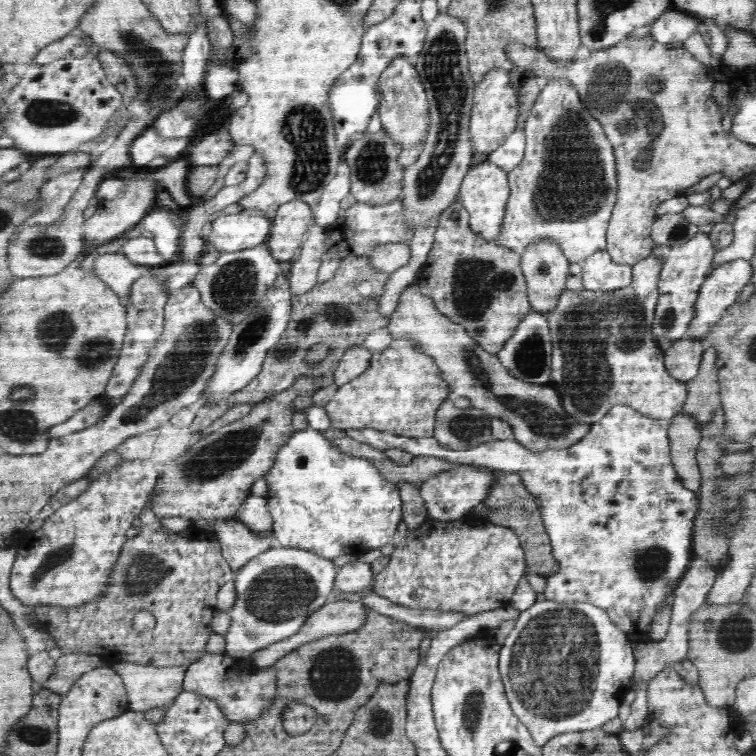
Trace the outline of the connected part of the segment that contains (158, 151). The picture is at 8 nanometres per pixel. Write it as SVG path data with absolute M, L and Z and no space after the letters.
M150 125L138 138L134 139L130 147L132 165L147 170L147 165L156 156L174 158L187 151L189 146L199 139L199 136L186 136L184 138L162 138L155 127Z

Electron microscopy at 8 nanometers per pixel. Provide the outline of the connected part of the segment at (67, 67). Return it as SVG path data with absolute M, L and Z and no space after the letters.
M69 53L45 65L32 63L20 82L4 95L10 109L2 122L4 134L12 137L14 148L26 153L62 155L86 149L123 106L122 98L107 79L102 63L92 54L76 58Z

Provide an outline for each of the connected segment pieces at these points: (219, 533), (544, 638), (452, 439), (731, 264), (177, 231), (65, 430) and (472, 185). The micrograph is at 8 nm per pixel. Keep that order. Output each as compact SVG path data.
M236 518L215 519L211 525L224 560L233 572L240 570L248 560L277 545L273 529L265 535L256 534Z
M544 599L536 601L528 610L521 611L515 619L514 628L510 631L499 650L498 668L506 697L514 715L528 728L534 742L541 747L557 734L579 733L580 731L593 730L596 727L601 728L606 722L617 718L620 706L624 703L624 696L631 690L633 685L635 664L636 657L634 656L633 643L630 642L628 635L611 621L605 610L587 602L554 602L553 600Z
M449 397L436 412L433 437L452 450L468 450L492 441L491 416L474 407L460 409Z
M734 259L715 267L700 288L699 297L695 304L695 317L690 321L686 336L704 341L706 334L710 330L714 330L716 322L722 318L725 310L728 310L730 305L736 302L738 294L751 281L752 276L753 266L751 261L746 259Z
M156 203L141 221L144 222L141 224L143 228L152 233L156 249L166 264L180 261L180 238L183 229L174 224L174 219L179 215L181 213Z
M91 401L82 410L74 413L72 418L69 418L62 424L52 426L50 428L50 438L62 438L67 434L74 434L80 432L80 430L86 430L86 428L98 424L109 412L108 406L104 401Z
M489 160L469 169L461 182L457 200L468 211L470 229L489 243L493 243L502 232L510 193L508 172Z

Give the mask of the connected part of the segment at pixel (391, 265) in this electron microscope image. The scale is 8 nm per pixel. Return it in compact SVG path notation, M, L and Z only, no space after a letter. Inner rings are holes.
M388 243L376 246L367 259L374 271L392 274L406 265L411 257L411 248L406 243Z

